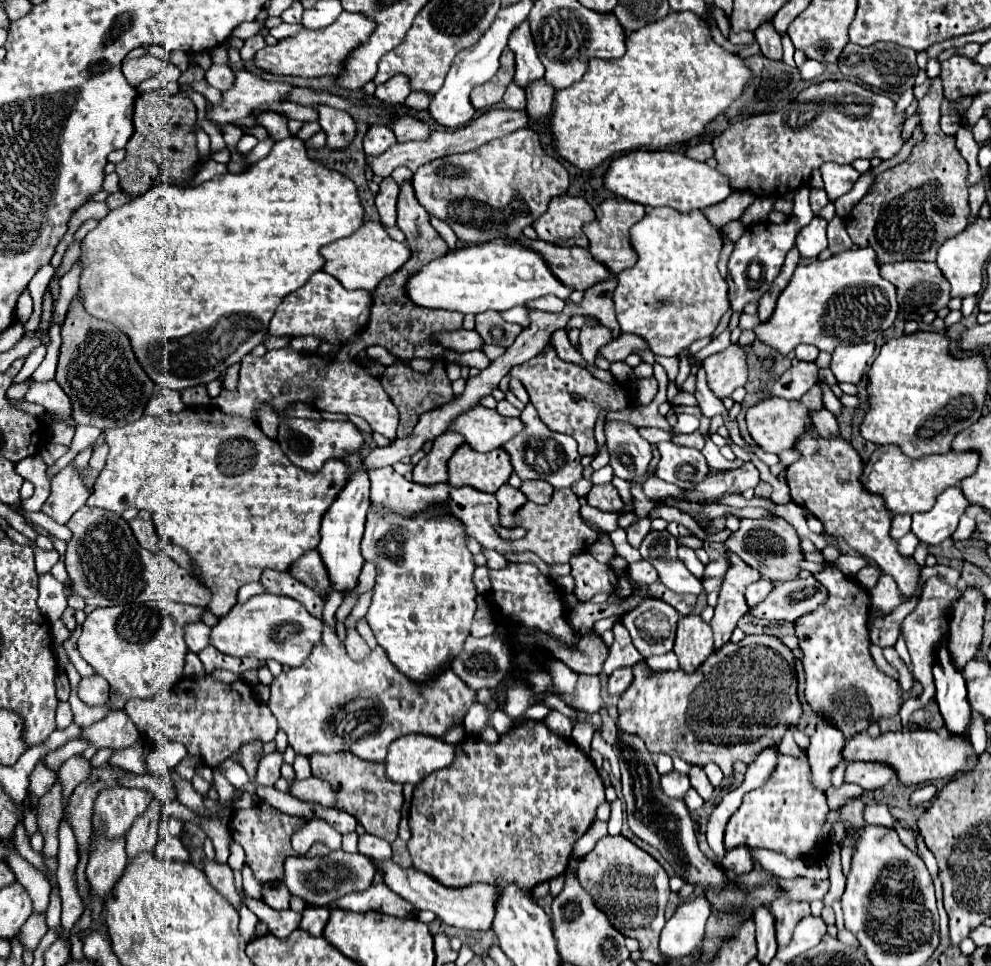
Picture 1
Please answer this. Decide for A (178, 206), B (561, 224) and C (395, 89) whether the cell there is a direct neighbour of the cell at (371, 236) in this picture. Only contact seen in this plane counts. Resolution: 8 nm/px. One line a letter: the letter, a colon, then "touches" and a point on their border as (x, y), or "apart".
A: touches (334, 241)
B: apart
C: apart

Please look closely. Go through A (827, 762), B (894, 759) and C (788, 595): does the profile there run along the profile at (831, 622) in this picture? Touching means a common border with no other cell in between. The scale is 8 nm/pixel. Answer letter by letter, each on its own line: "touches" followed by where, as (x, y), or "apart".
A: touches (834, 724)
B: touches (856, 733)
C: touches (821, 604)

